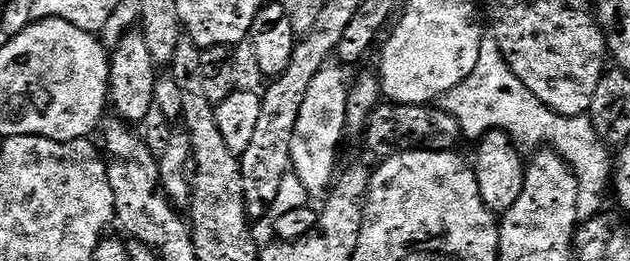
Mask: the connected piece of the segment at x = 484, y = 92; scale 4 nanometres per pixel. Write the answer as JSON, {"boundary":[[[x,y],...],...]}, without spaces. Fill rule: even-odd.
{"boundary":[[[483,36],[476,71],[472,71],[472,75],[465,77],[440,98],[440,108],[452,115],[456,123],[460,123],[463,138],[480,139],[485,133],[498,129],[508,134],[519,150],[538,151],[545,147],[559,153],[585,188],[587,185],[590,189],[598,189],[601,185],[611,184],[612,153],[597,134],[589,116],[565,117],[540,103],[540,99],[536,99],[536,95],[532,95],[532,91],[520,83],[512,67],[508,67],[493,36]]]}

